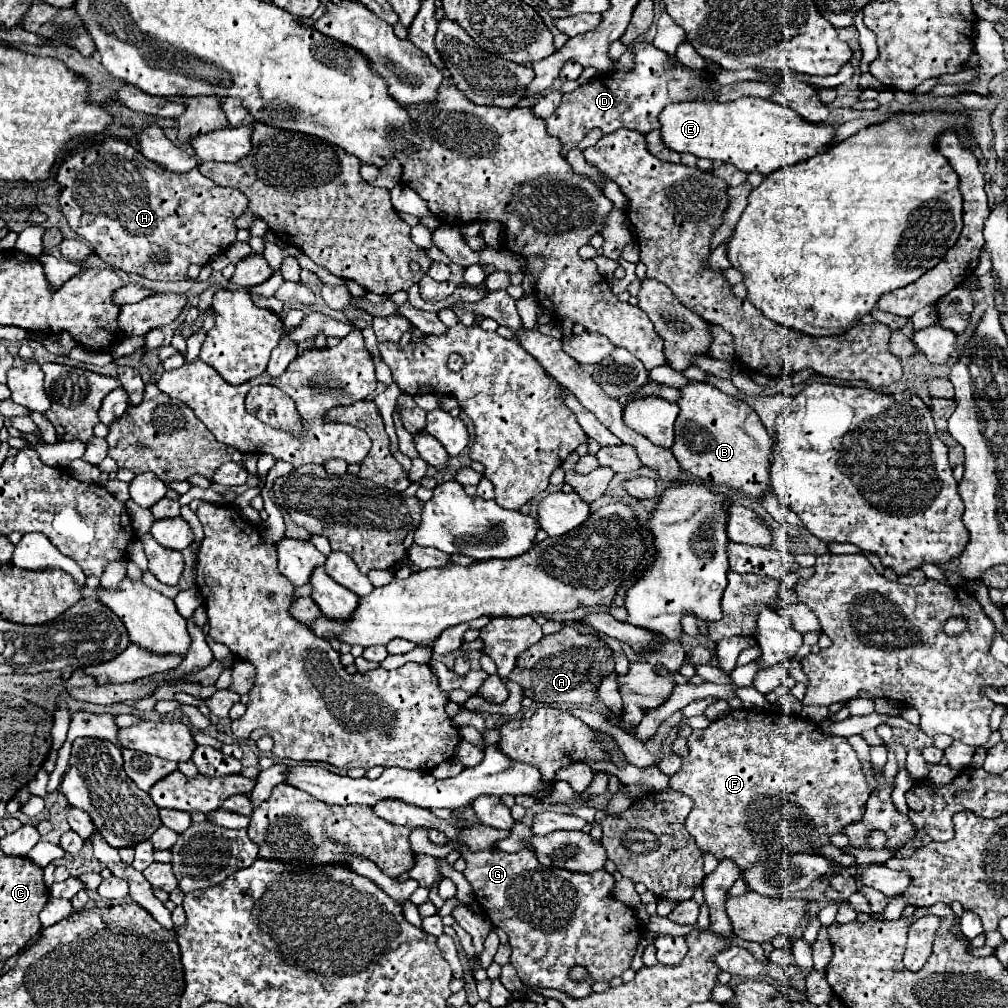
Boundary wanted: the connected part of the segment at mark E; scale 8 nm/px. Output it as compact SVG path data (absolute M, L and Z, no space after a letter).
M741 97L730 103L678 103L666 107L658 119L666 147L678 153L694 153L696 157L732 163L744 173L760 175L824 153L834 141L838 127L830 123L810 123L788 107L758 97Z

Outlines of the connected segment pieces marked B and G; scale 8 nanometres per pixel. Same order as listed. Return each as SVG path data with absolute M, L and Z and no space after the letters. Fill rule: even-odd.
M688 383L680 391L680 415L676 419L676 441L672 447L680 467L706 483L724 485L750 499L762 501L764 495L772 491L772 439L758 413L742 399L724 395L710 383Z
M460 847L460 855L462 855L462 857L464 857L464 859L466 859L466 869L464 869L464 877L466 877L466 879L468 879L468 881L470 881L470 885L472 885L472 887L474 887L474 895L476 895L476 901L478 901L478 903L480 903L480 905L482 905L482 909L484 909L484 911L486 911L486 915L488 915L488 919L490 919L490 921L492 921L492 925L494 925L494 927L500 927L500 929L502 929L502 931L506 931L506 933L508 933L508 937L510 937L510 947L512 947L512 957L510 957L510 965L512 965L512 967L514 967L514 969L516 969L516 971L518 971L518 977L520 977L520 979L522 979L522 983L524 983L524 985L530 985L530 987L550 987L550 989L560 989L560 991L564 991L564 993L566 993L566 995L570 995L570 997L576 997L576 999L582 999L582 997L588 997L588 995L590 995L590 993L592 993L592 983L594 983L594 981L610 981L610 979L614 979L614 977L620 977L620 975L622 975L622 973L624 973L624 971L626 971L626 969L628 969L628 967L630 967L630 961L632 961L632 957L634 957L634 955L636 955L636 949L638 949L638 943L640 943L640 939L642 939L642 925L640 925L640 921L638 921L638 917L636 917L636 913L634 913L634 909L632 909L632 907L628 907L628 905L624 905L624 903L622 903L622 901L618 901L618 899L616 899L616 897L614 897L614 895L612 895L612 889L614 889L614 877L612 877L612 875L610 875L610 873L608 873L608 871L604 871L604 869L602 869L602 871L596 871L596 873L594 873L594 875L582 875L582 873L574 873L574 871L568 871L568 869L558 869L558 867L544 867L544 865L540 865L540 863L538 863L538 859L536 859L536 855L534 855L534 851L518 851L518 853L506 853L506 851L500 851L500 849L496 849L496 847L492 847L492 849L486 849L486 851L478 851L478 853L472 853L472 851L470 851L470 849L466 849L466 847ZM574 965L584 965L584 967L586 967L586 969L588 969L588 973L590 973L590 981L592 981L592 983L590 983L590 981L572 981L572 979L568 979L568 969L570 969L570 967L574 967Z

